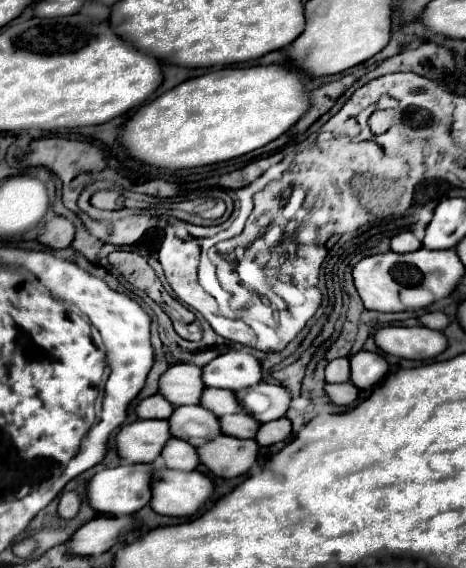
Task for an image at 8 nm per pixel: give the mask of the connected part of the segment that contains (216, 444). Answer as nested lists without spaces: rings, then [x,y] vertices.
[[[221,435],[197,447],[197,453],[201,457],[201,463],[207,465],[215,477],[231,479],[245,475],[257,463],[259,445],[253,439]]]

